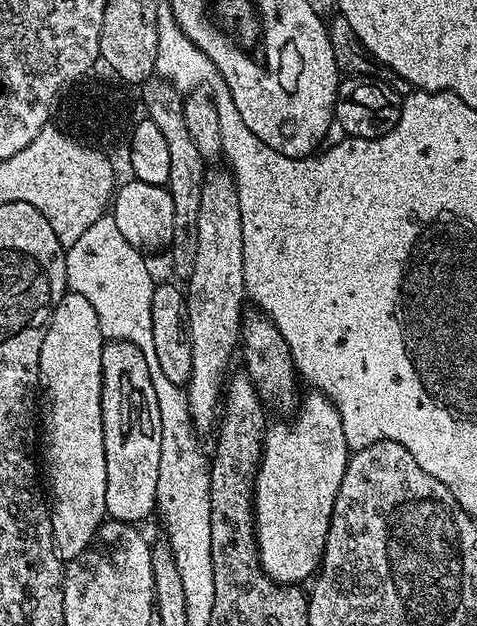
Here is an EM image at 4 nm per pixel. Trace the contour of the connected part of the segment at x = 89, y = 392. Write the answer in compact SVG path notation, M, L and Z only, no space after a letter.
M68 290L53 309L47 323L45 341L39 354L39 382L41 395L47 398L47 416L41 419L41 463L45 468L45 483L49 488L49 510L51 532L55 551L64 561L74 561L96 542L99 526L108 518L105 505L107 488L107 466L105 465L105 437L101 417L101 353L105 338L93 305L80 293Z

